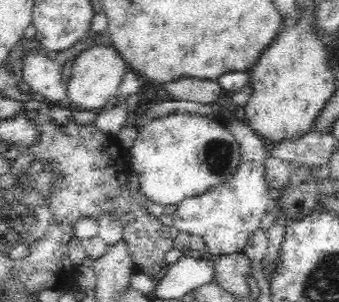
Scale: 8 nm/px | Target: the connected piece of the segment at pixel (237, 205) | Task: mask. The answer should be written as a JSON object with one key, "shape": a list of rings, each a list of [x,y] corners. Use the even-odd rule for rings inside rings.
{"shape":[[[225,115],[225,120],[221,122],[228,127],[235,139],[242,142],[237,171],[229,181],[207,190],[204,194],[185,198],[176,205],[176,210],[171,214],[173,225],[178,230],[201,236],[207,246],[206,251],[213,256],[242,251],[248,244],[248,238],[260,228],[260,220],[266,215],[271,200],[268,195],[270,187],[264,177],[264,162],[268,157],[264,141],[249,125],[239,122],[235,115]]]}

